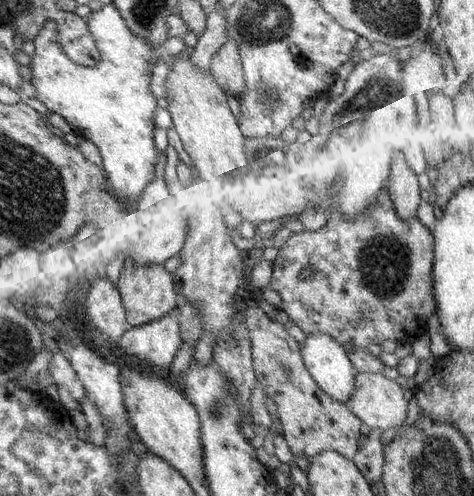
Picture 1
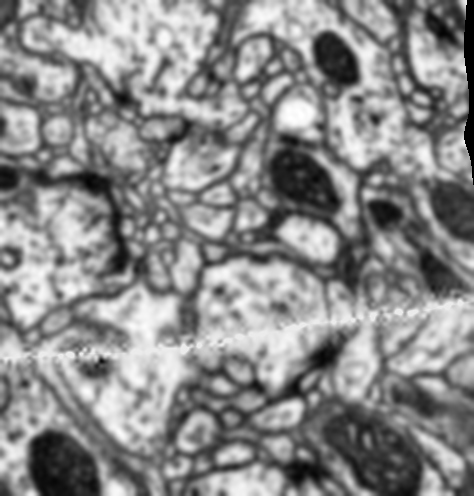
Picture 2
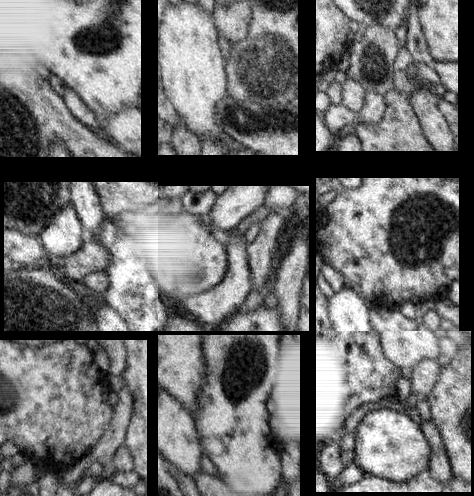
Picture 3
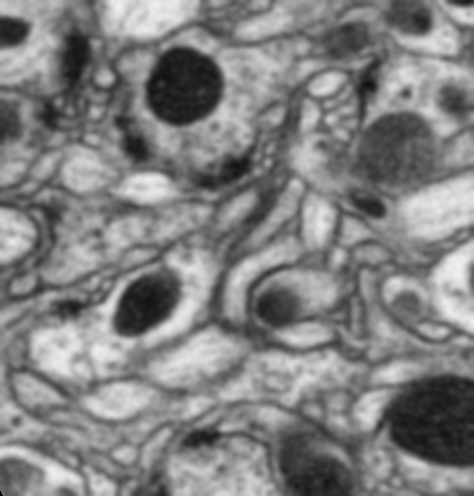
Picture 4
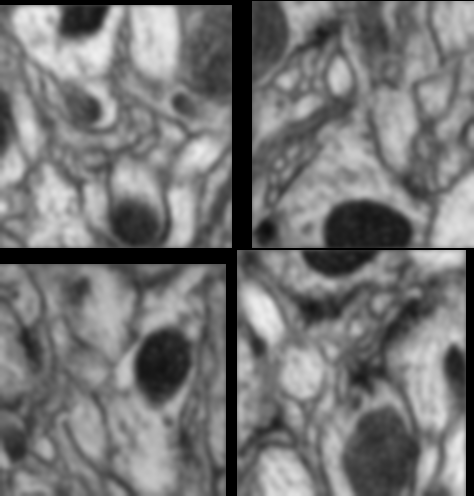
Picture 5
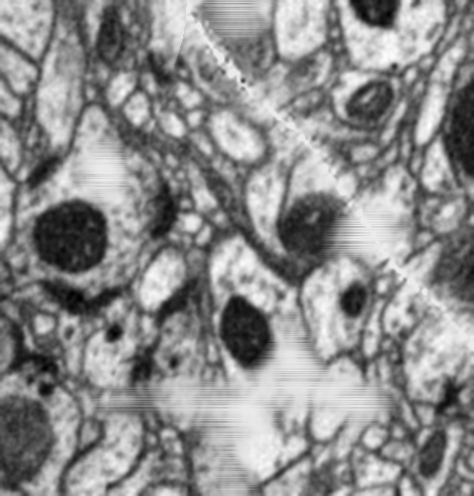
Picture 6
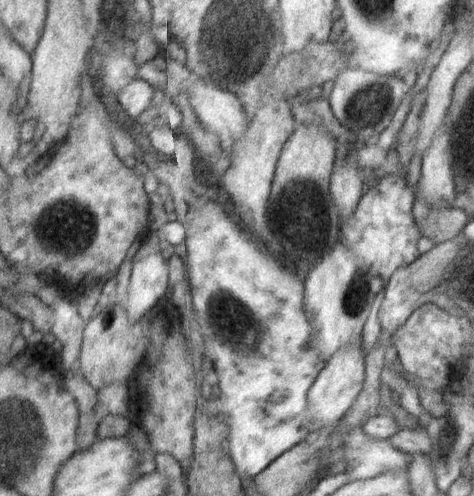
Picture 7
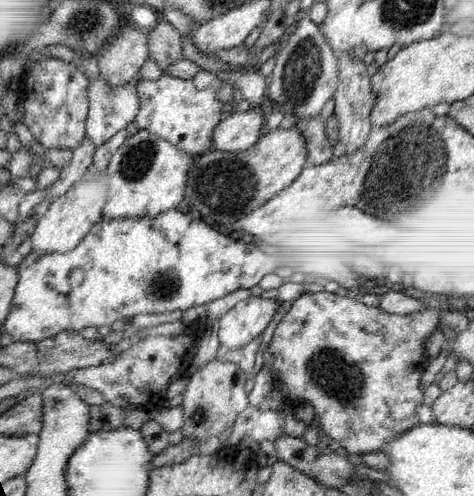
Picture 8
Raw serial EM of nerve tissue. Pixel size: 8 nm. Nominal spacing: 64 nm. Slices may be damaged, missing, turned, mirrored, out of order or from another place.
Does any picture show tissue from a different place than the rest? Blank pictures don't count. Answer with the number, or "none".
2

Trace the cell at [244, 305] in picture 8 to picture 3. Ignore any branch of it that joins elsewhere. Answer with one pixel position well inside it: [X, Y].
[350, 318]

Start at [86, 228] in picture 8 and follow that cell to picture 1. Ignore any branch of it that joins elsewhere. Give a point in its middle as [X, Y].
[166, 494]

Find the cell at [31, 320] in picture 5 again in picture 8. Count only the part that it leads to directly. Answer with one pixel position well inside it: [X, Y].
[110, 109]

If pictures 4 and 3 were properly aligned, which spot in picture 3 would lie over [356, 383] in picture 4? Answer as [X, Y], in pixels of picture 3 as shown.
[93, 231]

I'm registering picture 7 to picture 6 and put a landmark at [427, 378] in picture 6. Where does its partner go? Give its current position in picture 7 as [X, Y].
[427, 367]

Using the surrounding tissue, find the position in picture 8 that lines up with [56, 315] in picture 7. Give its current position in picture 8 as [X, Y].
[268, 428]

